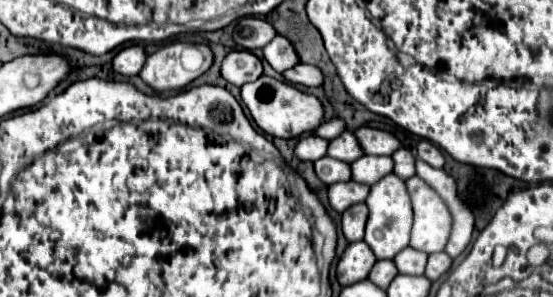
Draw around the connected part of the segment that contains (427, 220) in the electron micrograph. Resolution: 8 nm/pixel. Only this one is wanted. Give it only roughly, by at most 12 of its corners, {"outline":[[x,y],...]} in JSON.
{"outline":[[419,176],[405,180],[415,212],[409,246],[443,252],[449,208]]}

